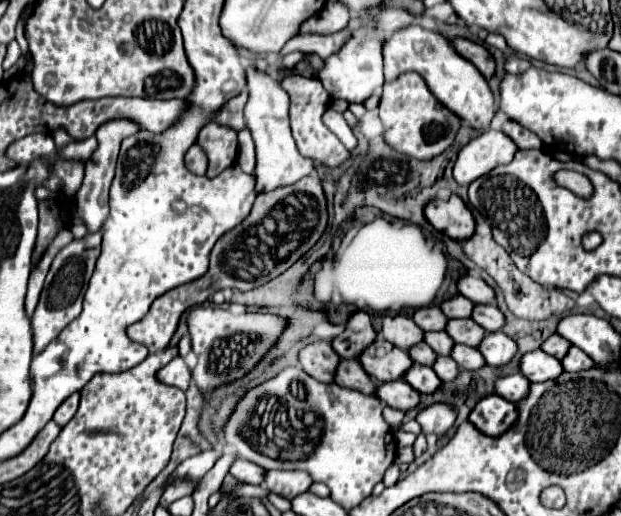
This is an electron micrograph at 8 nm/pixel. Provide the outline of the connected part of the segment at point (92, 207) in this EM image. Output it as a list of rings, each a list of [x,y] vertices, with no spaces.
[[[117,118],[117,120],[109,120],[105,124],[101,124],[97,128],[97,140],[99,140],[99,146],[97,150],[91,154],[91,158],[87,160],[85,164],[85,180],[81,184],[81,190],[77,192],[75,200],[73,200],[73,212],[79,214],[79,218],[83,220],[87,232],[99,232],[109,216],[109,206],[107,206],[107,198],[109,198],[109,186],[111,186],[111,180],[113,180],[113,174],[115,174],[115,162],[117,162],[117,154],[119,154],[119,146],[123,142],[123,138],[127,136],[133,136],[137,132],[141,132],[143,128],[129,120],[129,118]]]

